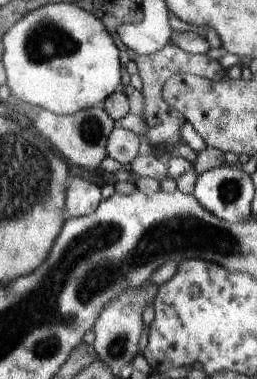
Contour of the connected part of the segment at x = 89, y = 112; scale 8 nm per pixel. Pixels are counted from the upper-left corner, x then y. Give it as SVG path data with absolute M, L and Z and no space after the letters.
M93 106L67 116L57 116L43 109L35 120L34 130L45 136L45 140L49 140L49 144L59 150L69 164L77 164L87 170L99 170L101 161L108 156L106 142L115 126L116 122L105 112L105 109L101 106Z

